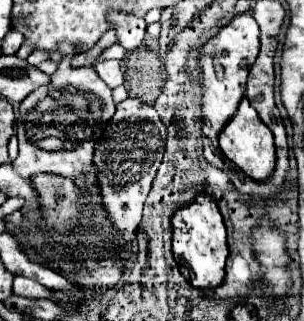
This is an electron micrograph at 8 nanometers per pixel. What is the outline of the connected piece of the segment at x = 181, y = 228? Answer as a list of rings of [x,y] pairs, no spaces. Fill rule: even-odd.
[[[197,196],[189,206],[173,214],[173,254],[181,274],[197,290],[215,290],[225,278],[225,260],[229,256],[227,230],[221,212],[211,196]]]

